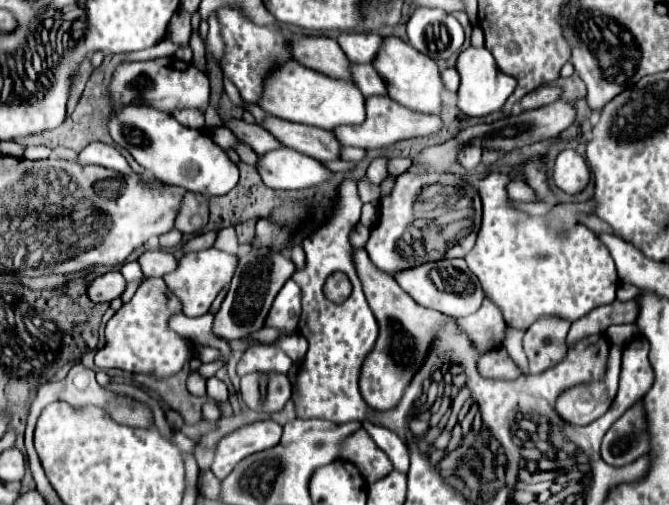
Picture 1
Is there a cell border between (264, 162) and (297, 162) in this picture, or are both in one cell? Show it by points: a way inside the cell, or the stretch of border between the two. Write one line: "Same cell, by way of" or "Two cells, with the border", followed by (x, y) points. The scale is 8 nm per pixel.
Same cell, by way of (280, 163)

